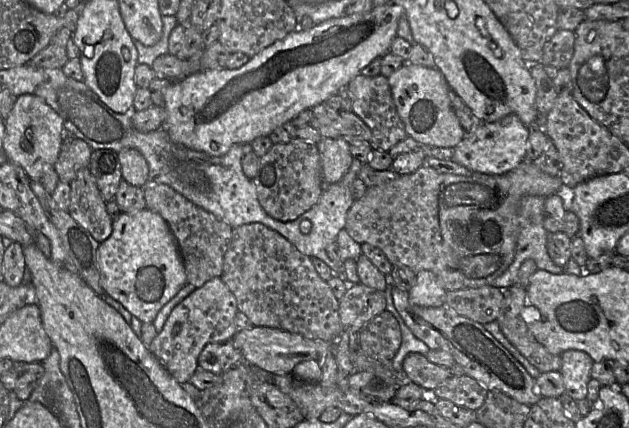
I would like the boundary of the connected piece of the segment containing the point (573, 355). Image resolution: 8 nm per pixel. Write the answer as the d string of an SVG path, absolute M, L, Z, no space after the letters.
M578 350L565 351L560 357L565 394L575 401L586 399L594 361L588 354Z

